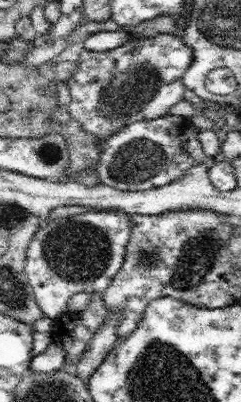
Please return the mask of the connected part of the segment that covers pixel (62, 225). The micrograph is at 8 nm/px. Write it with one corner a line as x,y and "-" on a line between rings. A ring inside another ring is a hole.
87,210
79,215
63,216
45,221
31,240
26,251
25,276
34,290
37,304
47,318
57,319
67,313
69,300
77,293
104,293
125,261
125,245
129,243
129,214
121,210

